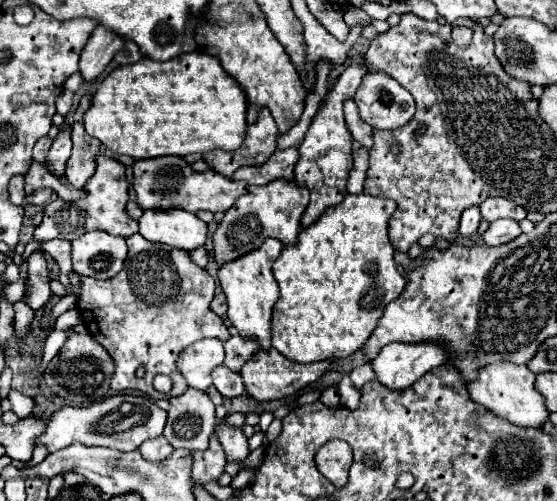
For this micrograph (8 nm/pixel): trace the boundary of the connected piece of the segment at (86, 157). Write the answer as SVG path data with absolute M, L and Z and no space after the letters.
M83 96L75 112L75 124L71 130L71 138L73 138L71 158L67 160L67 166L65 166L65 176L69 184L75 188L83 188L85 182L93 176L95 156L101 150L101 144L95 138L89 138L89 134L83 130L83 114L87 108L89 108L89 98Z

